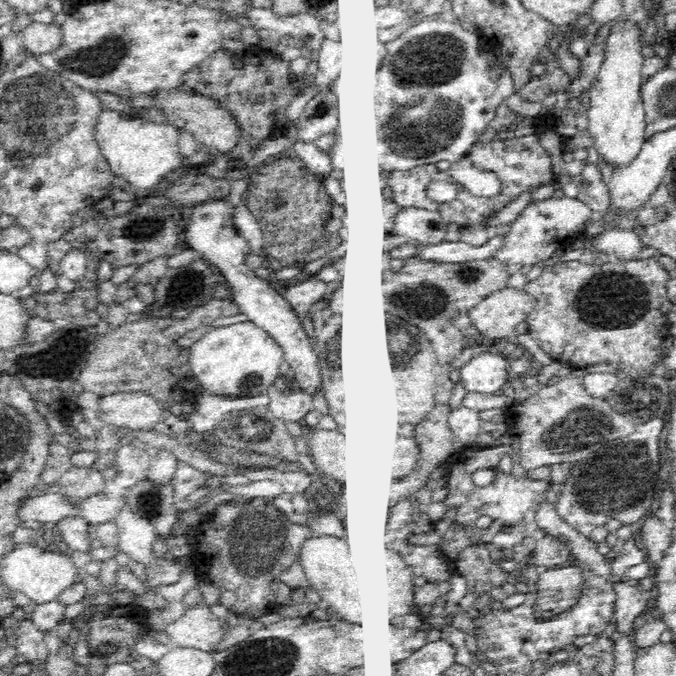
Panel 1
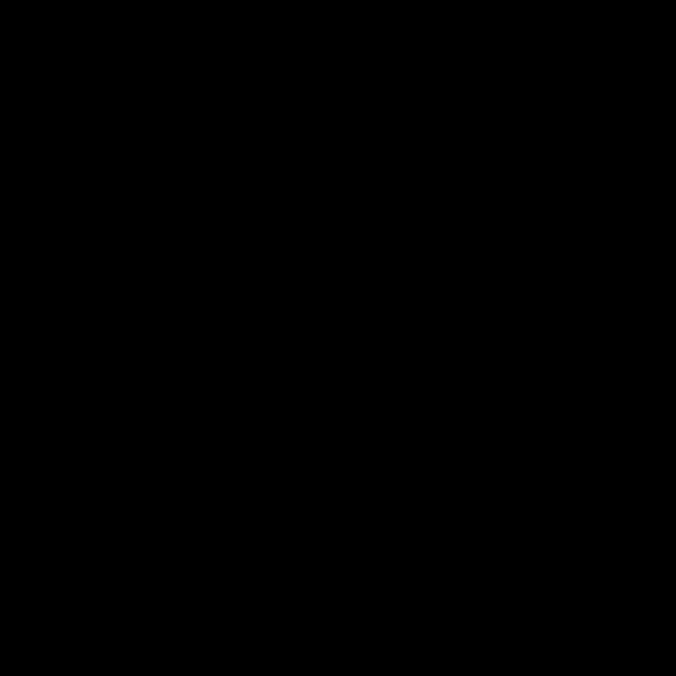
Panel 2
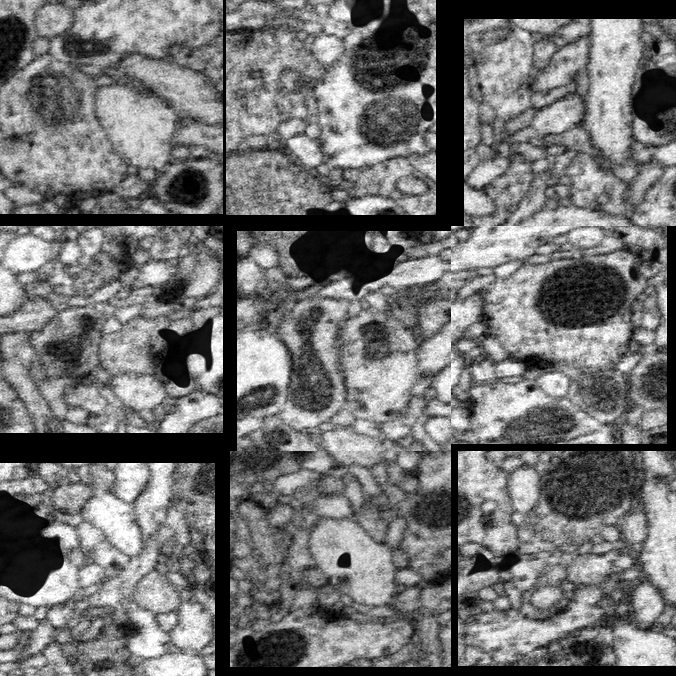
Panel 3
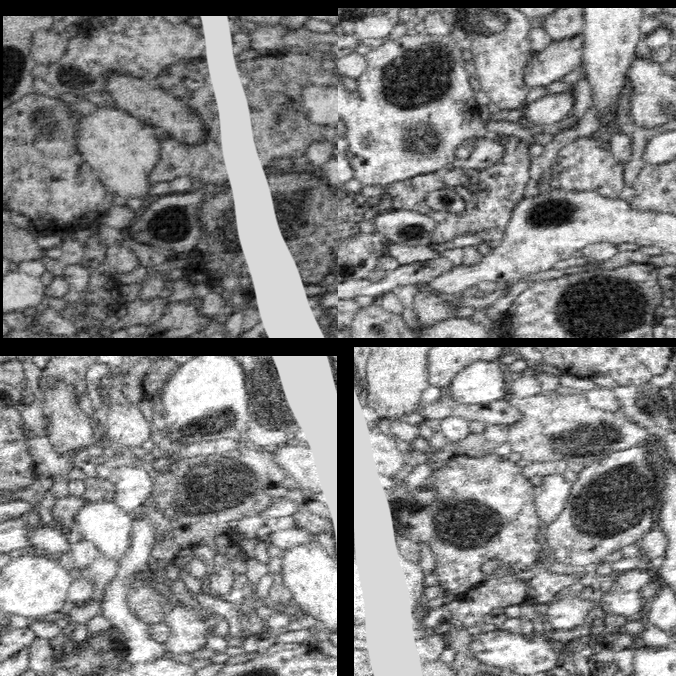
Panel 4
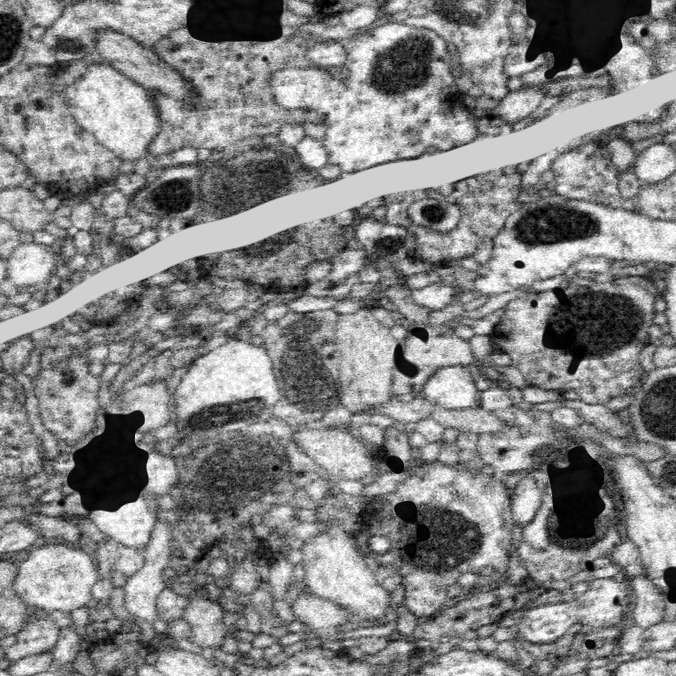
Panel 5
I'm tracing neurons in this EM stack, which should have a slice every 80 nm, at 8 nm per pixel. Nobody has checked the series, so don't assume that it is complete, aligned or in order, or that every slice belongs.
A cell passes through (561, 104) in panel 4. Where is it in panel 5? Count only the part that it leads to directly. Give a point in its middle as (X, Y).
(521, 104)

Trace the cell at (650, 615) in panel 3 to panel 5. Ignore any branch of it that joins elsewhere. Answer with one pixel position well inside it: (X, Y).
(649, 600)

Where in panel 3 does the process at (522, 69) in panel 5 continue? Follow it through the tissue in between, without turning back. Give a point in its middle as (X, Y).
(563, 71)

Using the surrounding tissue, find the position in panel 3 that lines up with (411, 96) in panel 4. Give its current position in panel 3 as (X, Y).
(383, 80)

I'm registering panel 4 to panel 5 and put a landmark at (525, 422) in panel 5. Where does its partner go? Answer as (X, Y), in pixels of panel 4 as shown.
(556, 410)

